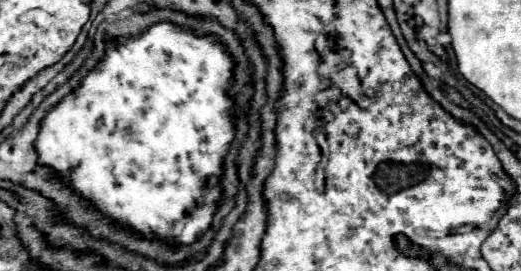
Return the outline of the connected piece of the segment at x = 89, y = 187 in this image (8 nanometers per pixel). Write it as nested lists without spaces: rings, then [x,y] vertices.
[[[175,24],[151,26],[139,38],[129,38],[123,44],[107,40],[101,64],[87,74],[79,90],[65,96],[43,118],[35,140],[39,162],[67,178],[75,192],[91,200],[105,216],[149,238],[163,236],[175,244],[191,244],[213,220],[221,192],[221,164],[235,134],[231,98],[225,94],[231,70],[233,58],[215,38],[197,38],[191,30]]]

